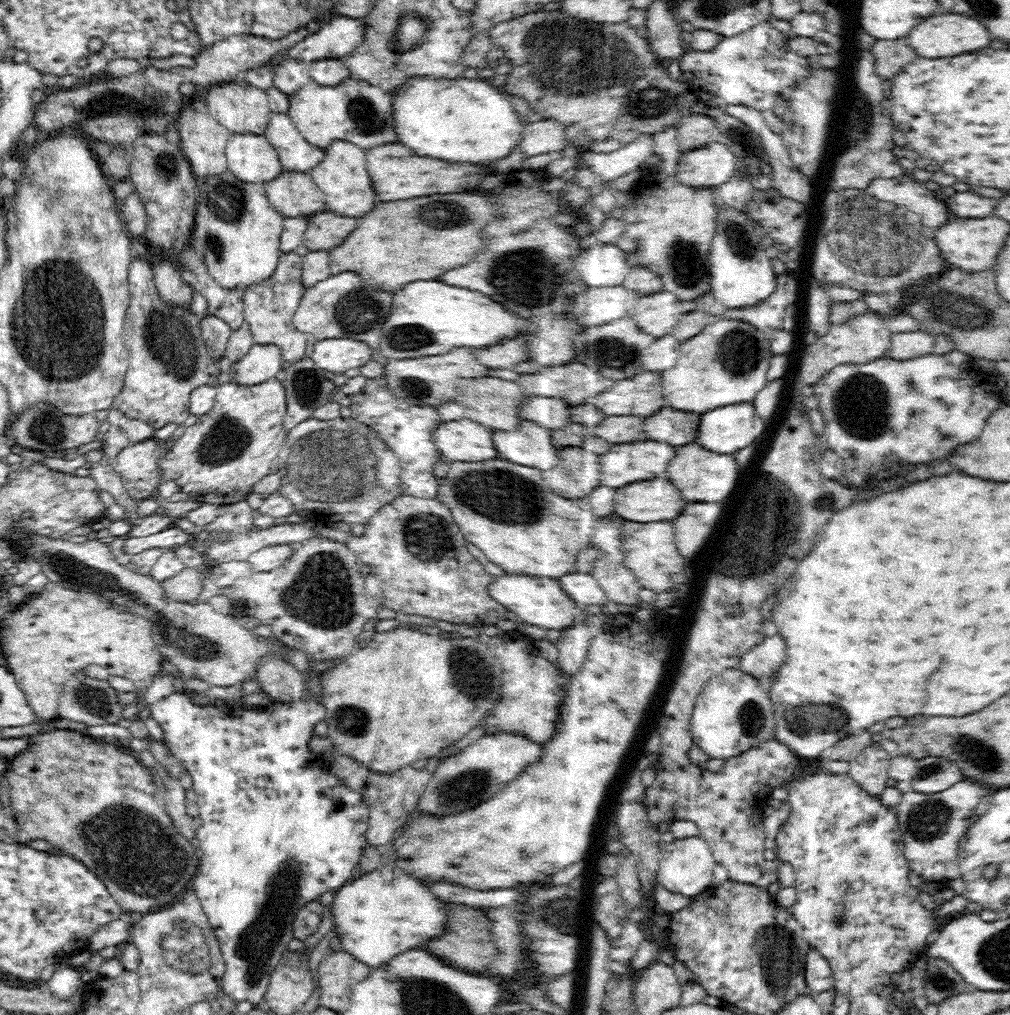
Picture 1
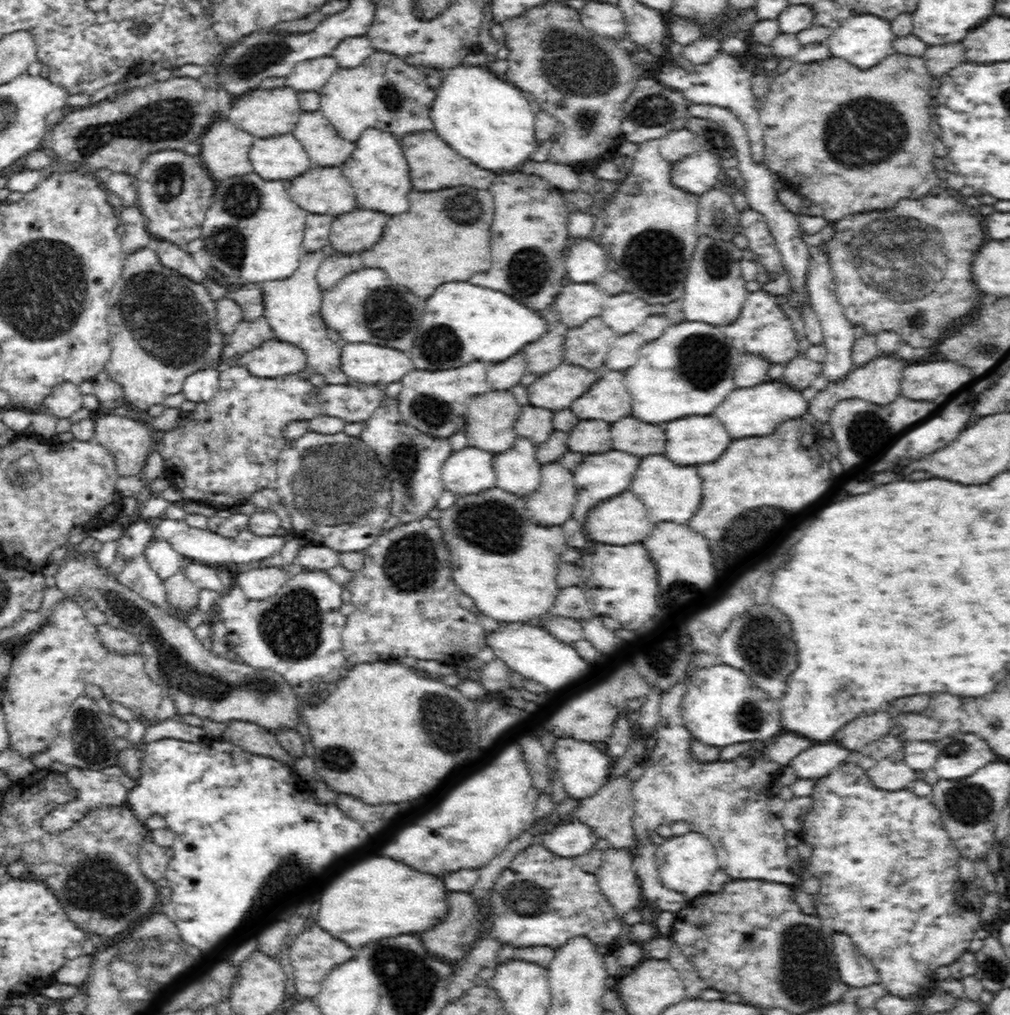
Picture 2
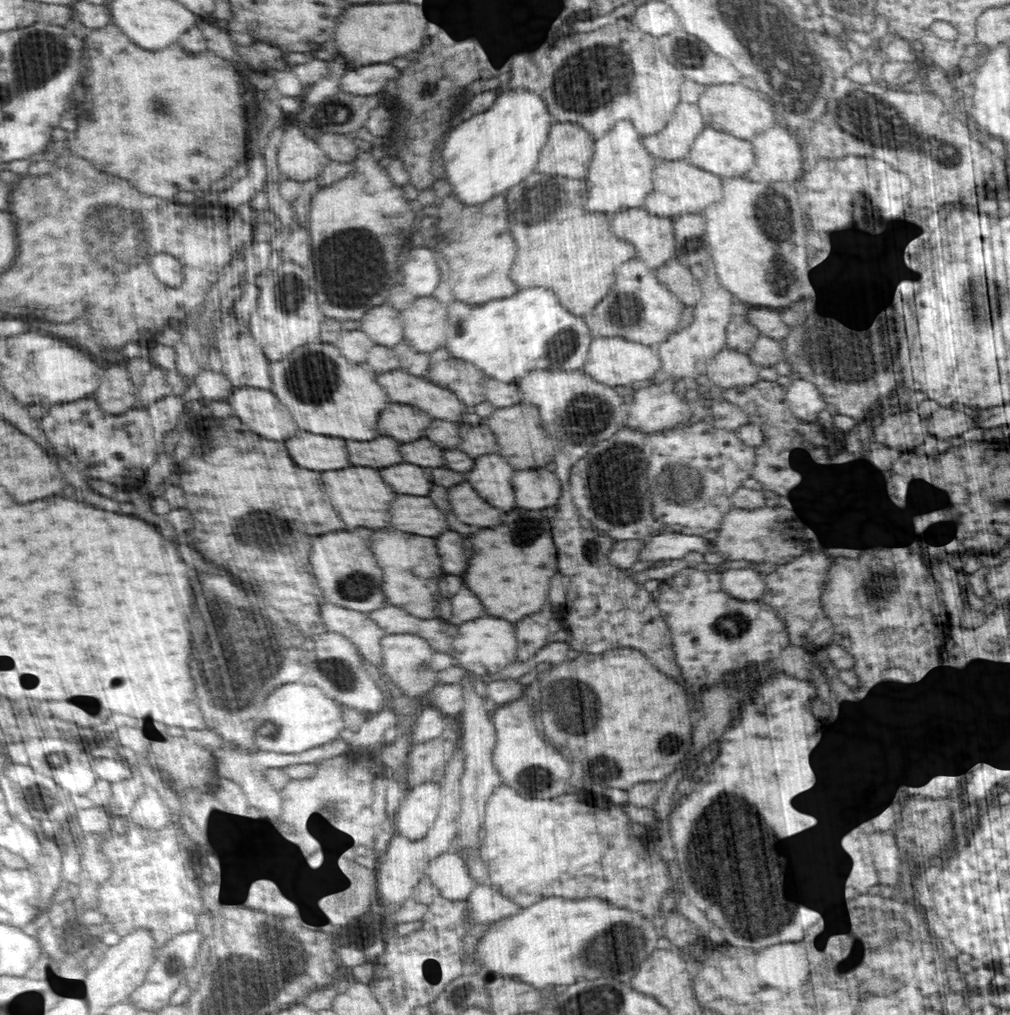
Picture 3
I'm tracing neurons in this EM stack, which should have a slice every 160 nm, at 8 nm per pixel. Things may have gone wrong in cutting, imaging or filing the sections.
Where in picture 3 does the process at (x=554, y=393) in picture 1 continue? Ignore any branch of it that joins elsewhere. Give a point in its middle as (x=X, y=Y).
(x=403, y=389)

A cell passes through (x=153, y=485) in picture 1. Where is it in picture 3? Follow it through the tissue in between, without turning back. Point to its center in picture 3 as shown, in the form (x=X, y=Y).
(x=904, y=430)

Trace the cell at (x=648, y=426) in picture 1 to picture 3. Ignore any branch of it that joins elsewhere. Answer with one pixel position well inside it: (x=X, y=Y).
(x=383, y=454)

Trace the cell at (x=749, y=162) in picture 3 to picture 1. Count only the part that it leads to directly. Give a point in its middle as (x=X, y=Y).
(x=256, y=160)

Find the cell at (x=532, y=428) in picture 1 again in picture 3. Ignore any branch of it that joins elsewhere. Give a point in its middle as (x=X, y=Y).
(x=491, y=478)

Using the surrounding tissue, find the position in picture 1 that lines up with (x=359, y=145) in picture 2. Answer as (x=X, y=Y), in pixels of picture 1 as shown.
(x=330, y=163)

